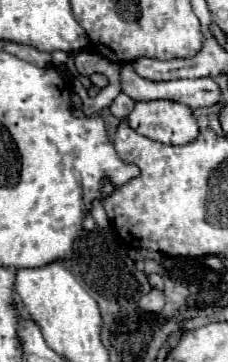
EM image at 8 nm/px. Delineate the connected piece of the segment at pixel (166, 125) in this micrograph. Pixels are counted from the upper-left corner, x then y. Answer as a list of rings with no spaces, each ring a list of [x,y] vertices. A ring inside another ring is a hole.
[[[171,100],[137,102],[127,122],[135,132],[163,144],[187,144],[199,134],[191,108]]]

